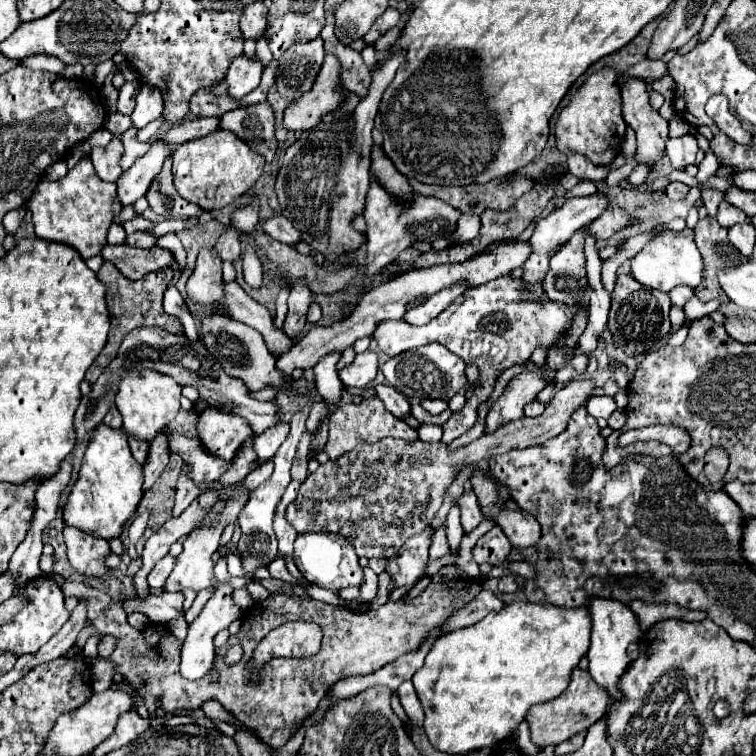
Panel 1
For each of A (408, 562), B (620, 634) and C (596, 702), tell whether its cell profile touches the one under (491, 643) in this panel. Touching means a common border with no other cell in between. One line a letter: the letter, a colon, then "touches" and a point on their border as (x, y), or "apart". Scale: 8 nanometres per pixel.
A: apart
B: touches (590, 628)
C: touches (554, 697)

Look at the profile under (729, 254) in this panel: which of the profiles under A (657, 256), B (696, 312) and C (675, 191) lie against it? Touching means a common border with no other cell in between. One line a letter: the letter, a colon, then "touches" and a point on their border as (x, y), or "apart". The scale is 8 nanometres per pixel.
A: touches (701, 257)
B: touches (707, 301)
C: apart

